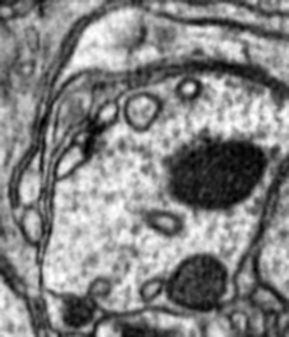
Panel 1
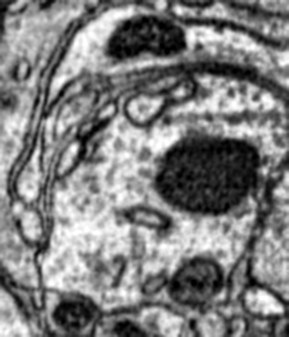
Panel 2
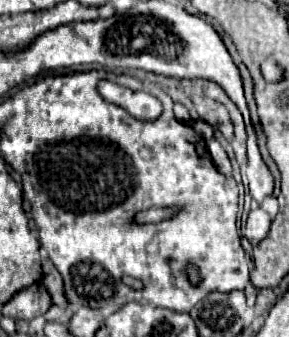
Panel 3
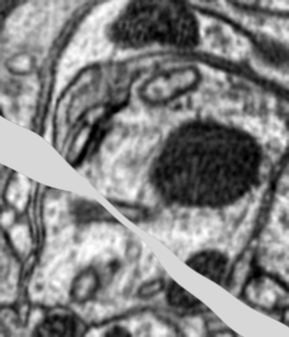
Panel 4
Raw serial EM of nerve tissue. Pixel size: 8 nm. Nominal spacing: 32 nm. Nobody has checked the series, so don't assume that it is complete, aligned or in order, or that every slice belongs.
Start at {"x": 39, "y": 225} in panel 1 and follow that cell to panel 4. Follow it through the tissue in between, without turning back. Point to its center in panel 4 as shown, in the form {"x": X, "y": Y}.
{"x": 20, "y": 236}

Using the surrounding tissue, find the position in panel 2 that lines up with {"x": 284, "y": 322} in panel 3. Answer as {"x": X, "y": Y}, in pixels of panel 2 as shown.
{"x": 4, "y": 322}

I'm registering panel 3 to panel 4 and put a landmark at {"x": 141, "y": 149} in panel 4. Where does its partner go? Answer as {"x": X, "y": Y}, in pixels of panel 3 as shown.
{"x": 155, "y": 159}

